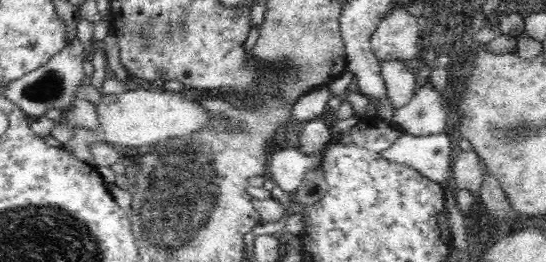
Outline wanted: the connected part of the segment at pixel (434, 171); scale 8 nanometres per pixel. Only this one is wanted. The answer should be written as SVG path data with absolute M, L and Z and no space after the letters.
M401 127L399 131L402 131L399 139L382 153L385 160L407 165L440 185L452 179L451 157L455 153L455 147L447 133L416 137Z

